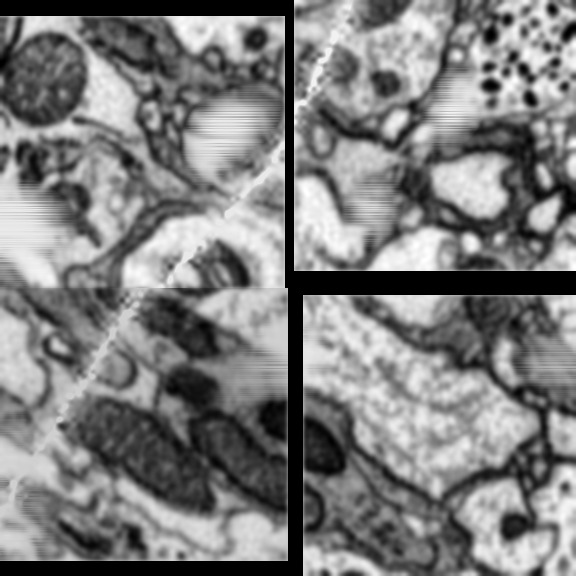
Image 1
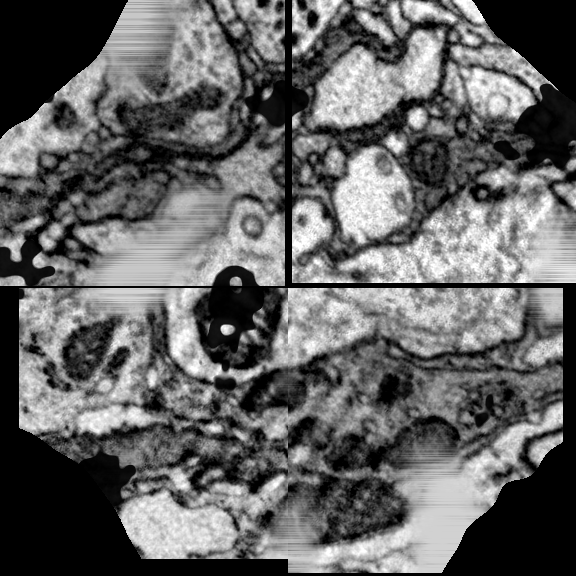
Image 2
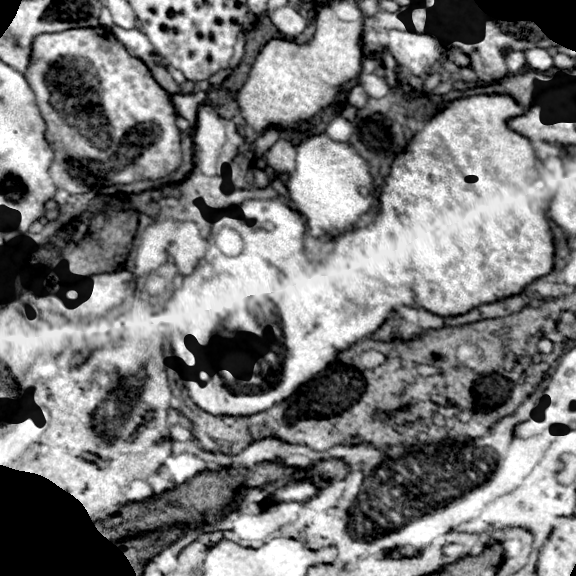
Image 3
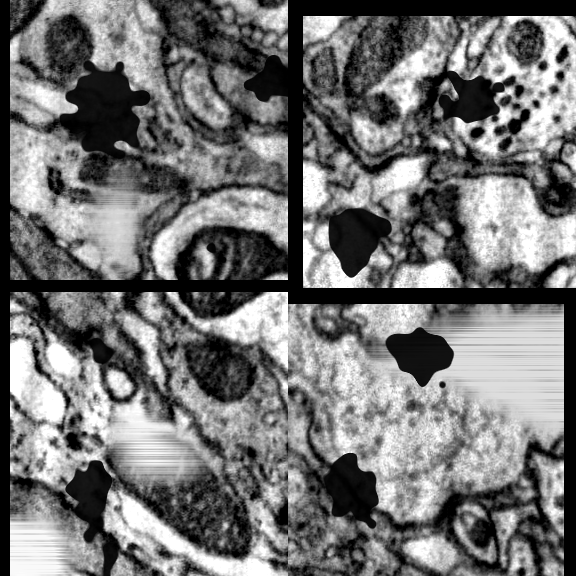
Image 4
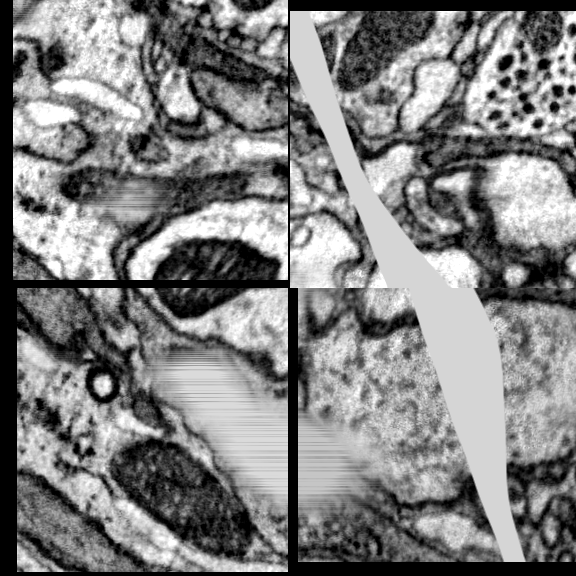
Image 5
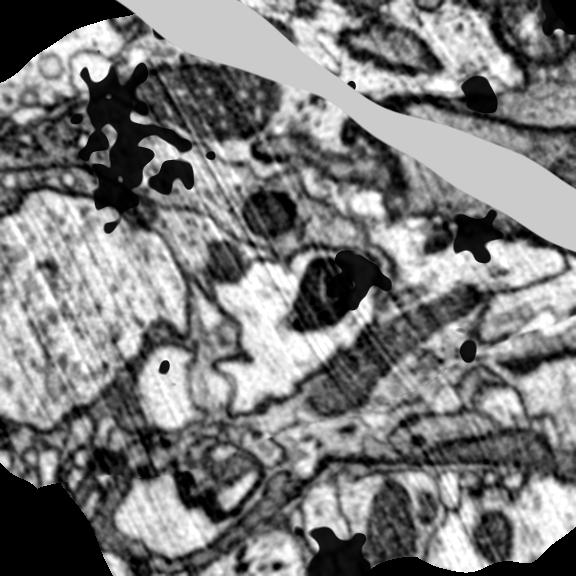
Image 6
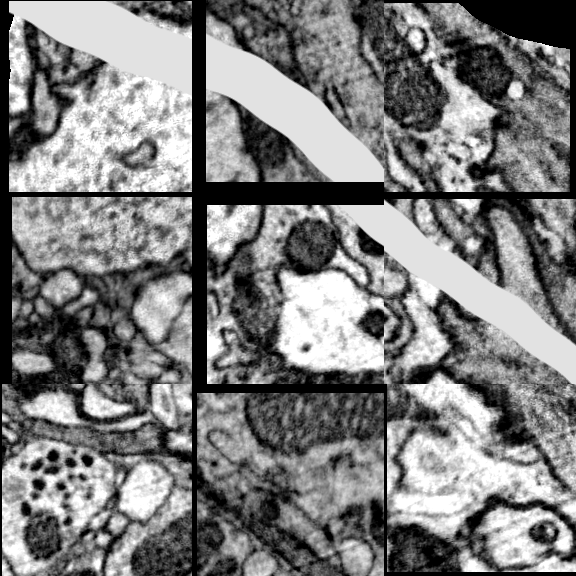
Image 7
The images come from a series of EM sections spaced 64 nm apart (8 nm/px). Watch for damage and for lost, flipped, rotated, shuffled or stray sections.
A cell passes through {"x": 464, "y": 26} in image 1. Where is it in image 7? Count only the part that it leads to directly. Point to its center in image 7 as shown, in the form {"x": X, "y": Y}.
{"x": 117, "y": 523}

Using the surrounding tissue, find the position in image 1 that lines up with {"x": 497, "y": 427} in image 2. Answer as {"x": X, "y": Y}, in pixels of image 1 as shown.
{"x": 353, "y": 548}

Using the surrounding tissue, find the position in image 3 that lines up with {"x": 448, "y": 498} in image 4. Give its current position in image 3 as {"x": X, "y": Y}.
{"x": 549, "y": 215}

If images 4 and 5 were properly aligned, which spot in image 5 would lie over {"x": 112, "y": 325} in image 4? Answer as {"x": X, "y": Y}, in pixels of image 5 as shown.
{"x": 88, "y": 327}

